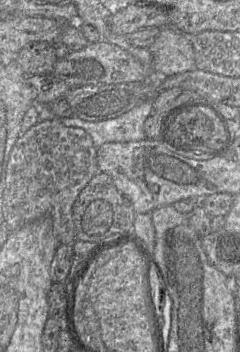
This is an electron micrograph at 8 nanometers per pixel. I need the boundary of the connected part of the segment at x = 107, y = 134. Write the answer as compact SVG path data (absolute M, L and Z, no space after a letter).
M146 100L125 114L108 120L89 122L77 117L59 118L49 106L39 106L38 122L60 120L66 127L80 128L92 138L94 146L127 143L146 139L144 122L153 113L153 100Z

